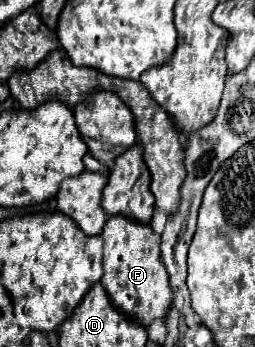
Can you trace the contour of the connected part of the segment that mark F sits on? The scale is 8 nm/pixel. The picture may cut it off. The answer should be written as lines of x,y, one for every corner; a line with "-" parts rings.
111,216
101,232
101,238
105,272
101,284
113,306
127,314
129,320
135,320
145,328
153,320
165,318
173,304
173,292
169,286
169,272
161,262
161,238
151,230
149,224
139,224
125,216

